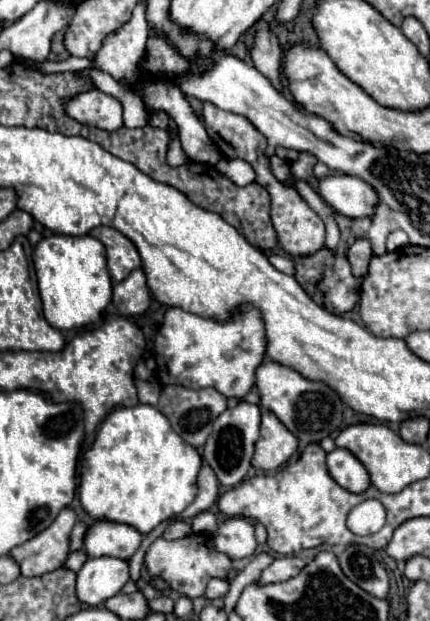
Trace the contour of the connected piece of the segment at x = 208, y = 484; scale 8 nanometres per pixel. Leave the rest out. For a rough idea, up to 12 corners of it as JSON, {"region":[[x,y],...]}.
{"region":[[205,463],[197,475],[197,499],[179,515],[191,519],[219,497],[219,483]]}

